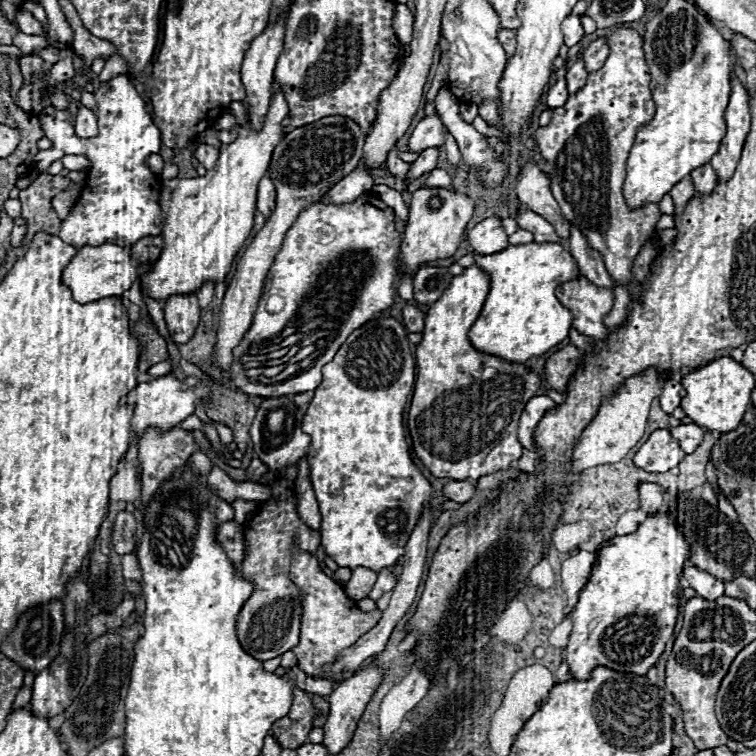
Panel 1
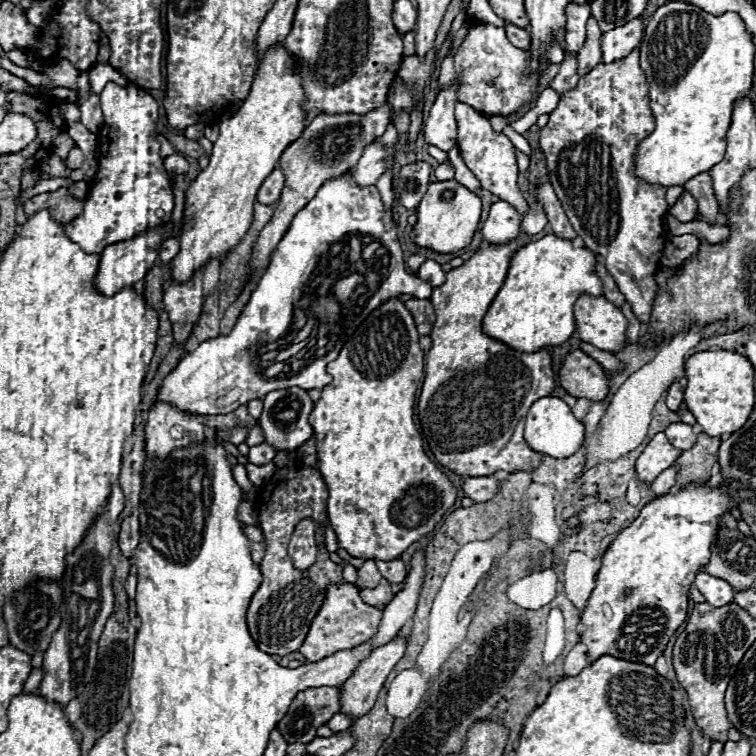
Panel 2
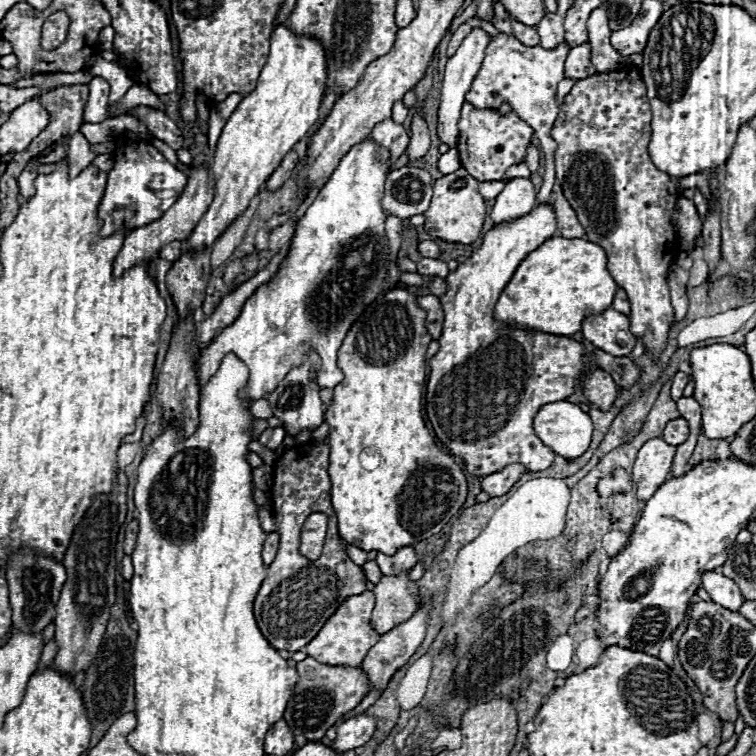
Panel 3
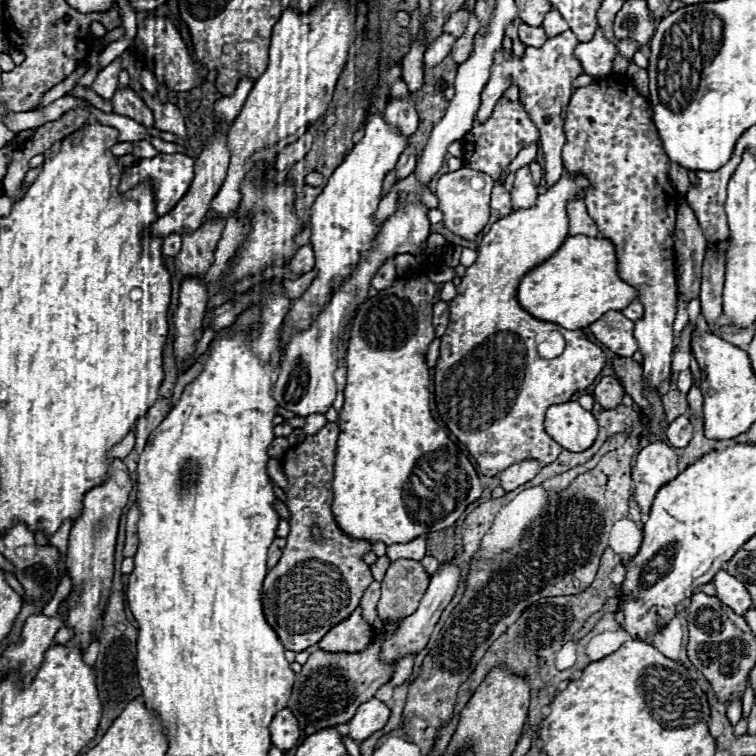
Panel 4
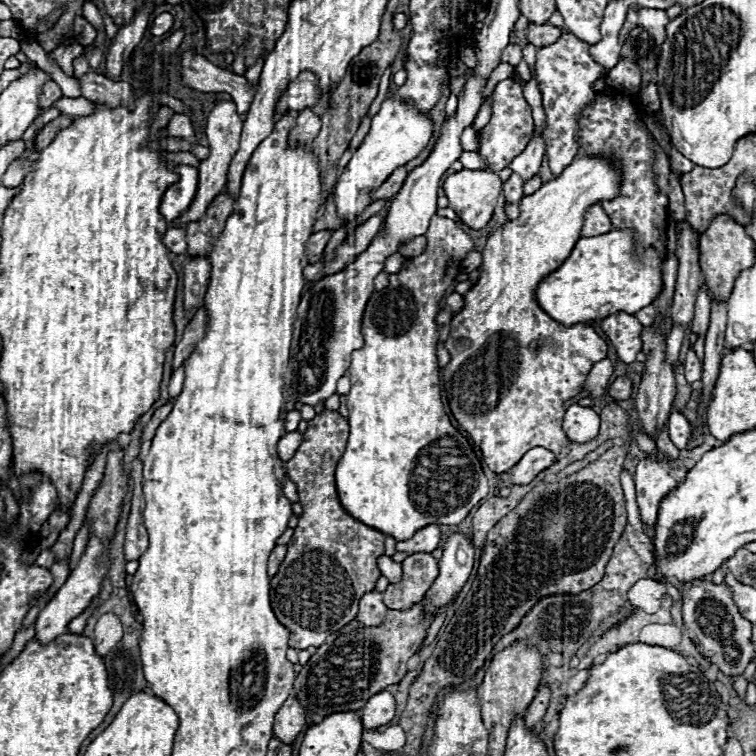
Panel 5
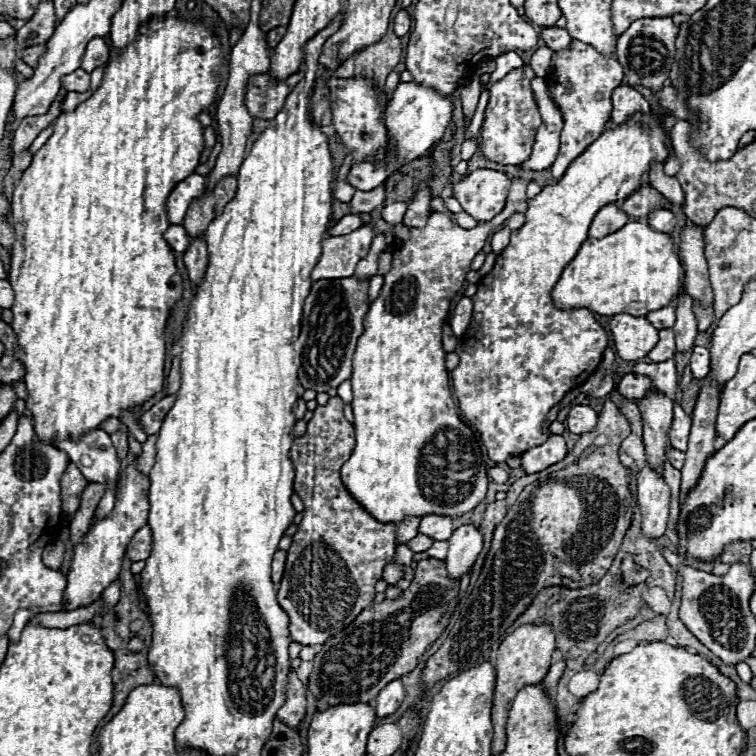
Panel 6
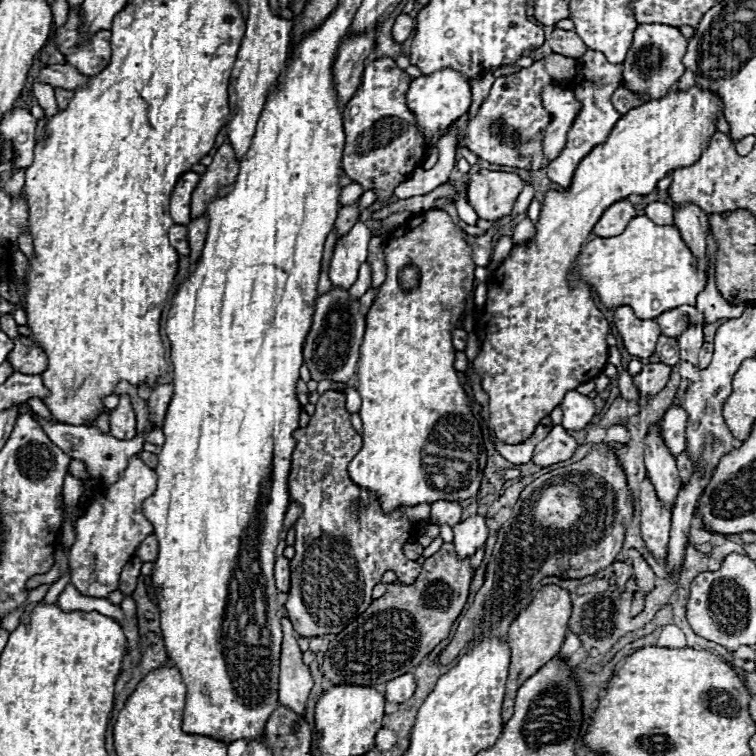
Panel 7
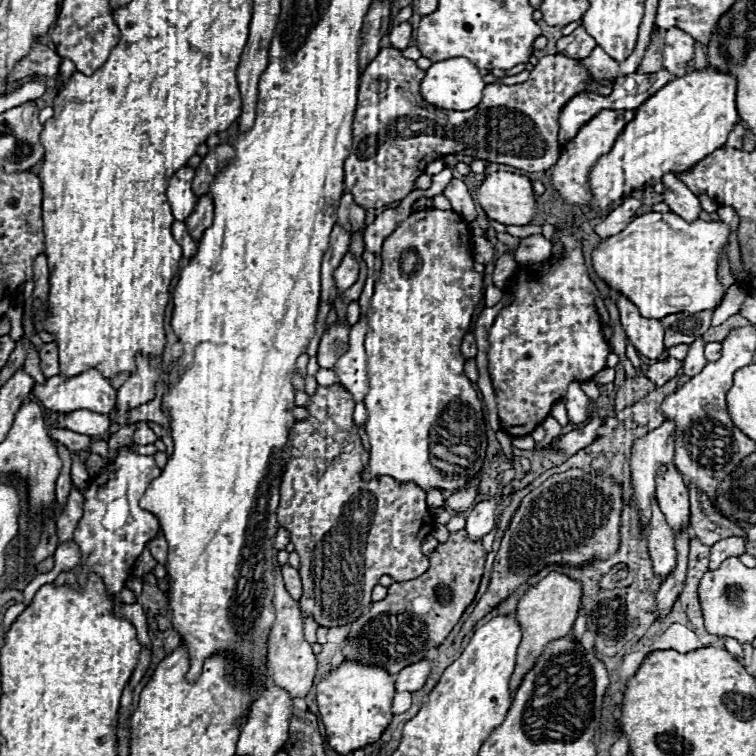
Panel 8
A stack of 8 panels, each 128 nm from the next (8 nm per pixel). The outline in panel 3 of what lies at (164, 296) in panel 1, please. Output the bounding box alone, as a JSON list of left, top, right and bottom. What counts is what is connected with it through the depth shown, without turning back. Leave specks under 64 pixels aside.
[186,26,326,252]

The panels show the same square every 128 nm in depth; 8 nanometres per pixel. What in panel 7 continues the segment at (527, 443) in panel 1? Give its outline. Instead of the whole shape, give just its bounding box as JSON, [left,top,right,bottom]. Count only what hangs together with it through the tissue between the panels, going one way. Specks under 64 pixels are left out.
[562,390,596,430]

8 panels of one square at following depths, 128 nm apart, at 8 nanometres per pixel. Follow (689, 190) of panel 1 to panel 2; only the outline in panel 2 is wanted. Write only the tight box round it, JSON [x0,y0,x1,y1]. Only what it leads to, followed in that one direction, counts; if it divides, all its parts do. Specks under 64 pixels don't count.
[668,192,698,222]

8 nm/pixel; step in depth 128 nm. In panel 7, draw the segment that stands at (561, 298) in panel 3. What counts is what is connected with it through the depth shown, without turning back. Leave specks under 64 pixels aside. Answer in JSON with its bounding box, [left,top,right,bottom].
[568,216,706,320]

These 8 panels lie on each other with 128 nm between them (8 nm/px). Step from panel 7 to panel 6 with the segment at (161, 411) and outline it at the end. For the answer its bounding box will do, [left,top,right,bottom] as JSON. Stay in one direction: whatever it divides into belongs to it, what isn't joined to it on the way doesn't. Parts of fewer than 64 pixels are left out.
[168,356,180,394]

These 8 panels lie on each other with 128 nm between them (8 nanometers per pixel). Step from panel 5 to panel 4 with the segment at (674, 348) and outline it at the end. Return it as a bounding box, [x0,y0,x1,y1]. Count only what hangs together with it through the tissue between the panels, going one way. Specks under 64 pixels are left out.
[674,296,688,336]

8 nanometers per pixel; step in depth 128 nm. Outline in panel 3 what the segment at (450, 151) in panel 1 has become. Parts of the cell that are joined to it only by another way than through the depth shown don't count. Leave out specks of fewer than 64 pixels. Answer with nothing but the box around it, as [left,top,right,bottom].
[478,182,504,200]

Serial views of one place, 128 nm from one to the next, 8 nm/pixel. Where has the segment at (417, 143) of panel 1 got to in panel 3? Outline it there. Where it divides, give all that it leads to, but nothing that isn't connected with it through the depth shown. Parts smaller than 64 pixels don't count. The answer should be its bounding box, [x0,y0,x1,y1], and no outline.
[438,28,488,148]

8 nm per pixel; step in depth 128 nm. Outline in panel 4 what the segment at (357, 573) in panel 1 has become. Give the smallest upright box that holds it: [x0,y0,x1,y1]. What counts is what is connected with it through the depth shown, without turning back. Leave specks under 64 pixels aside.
[370,556,390,582]

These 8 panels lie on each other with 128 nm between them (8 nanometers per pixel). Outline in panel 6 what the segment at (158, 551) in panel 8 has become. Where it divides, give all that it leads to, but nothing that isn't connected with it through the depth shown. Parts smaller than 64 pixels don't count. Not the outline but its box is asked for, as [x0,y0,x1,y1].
[126,526,152,562]

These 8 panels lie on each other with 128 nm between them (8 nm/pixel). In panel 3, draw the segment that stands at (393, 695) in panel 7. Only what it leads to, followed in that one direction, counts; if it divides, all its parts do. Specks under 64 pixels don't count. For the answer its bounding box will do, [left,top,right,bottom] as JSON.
[326,714,376,754]

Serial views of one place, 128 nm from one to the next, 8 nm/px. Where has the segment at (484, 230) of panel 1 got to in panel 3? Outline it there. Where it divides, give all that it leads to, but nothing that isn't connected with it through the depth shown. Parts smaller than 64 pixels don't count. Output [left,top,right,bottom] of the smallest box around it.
[490,178,536,226]

